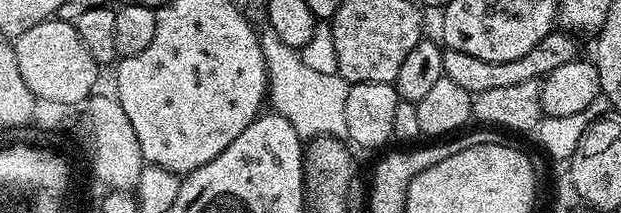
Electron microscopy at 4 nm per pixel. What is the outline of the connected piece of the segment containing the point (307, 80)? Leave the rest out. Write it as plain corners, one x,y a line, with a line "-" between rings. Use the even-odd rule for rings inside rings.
263,28
259,32
260,46
264,62
267,65
268,85
266,93
271,108
284,118
290,120
291,125
298,131
303,140
309,141
314,137
338,137
343,138
346,134
346,100
349,94
350,83
339,73
323,75
319,71
311,70
302,63
299,52
286,47
274,30

